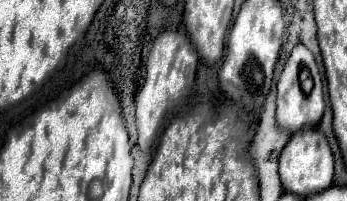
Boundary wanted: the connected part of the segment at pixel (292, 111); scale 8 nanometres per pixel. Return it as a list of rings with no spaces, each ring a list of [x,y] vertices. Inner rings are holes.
[[[297,44],[291,56],[287,58],[277,82],[277,124],[279,128],[287,128],[291,132],[297,132],[305,126],[313,128],[319,124],[323,110],[325,110],[325,100],[323,100],[323,82],[319,68],[315,64],[313,54],[303,44]]]

